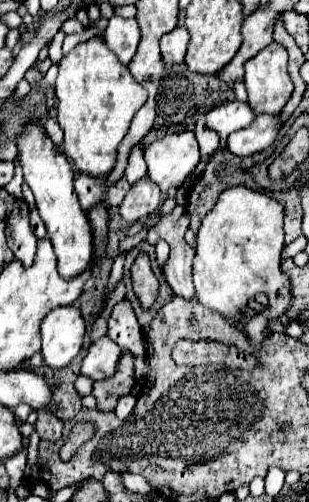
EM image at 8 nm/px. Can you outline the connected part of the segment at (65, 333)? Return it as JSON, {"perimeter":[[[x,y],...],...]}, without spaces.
{"perimeter":[[[73,305],[53,309],[41,323],[43,359],[49,367],[65,367],[83,347],[85,319]]]}

